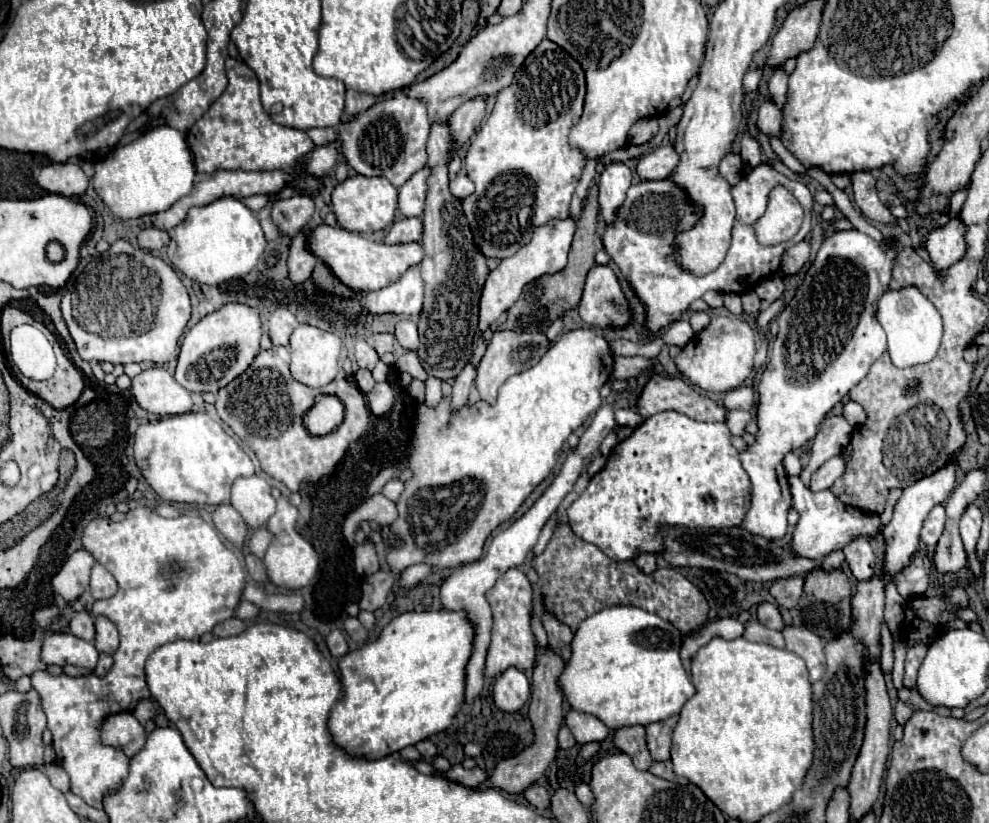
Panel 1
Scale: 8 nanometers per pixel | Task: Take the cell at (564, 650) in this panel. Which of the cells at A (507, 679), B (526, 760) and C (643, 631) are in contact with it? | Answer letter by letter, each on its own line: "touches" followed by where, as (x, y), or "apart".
A: apart
B: touches (557, 654)
C: touches (570, 648)

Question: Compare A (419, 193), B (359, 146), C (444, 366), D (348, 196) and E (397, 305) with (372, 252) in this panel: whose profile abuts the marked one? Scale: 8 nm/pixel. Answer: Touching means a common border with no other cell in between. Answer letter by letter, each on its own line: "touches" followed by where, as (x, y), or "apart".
A: apart
B: apart
C: touches (424, 252)
D: touches (351, 231)
E: touches (391, 283)

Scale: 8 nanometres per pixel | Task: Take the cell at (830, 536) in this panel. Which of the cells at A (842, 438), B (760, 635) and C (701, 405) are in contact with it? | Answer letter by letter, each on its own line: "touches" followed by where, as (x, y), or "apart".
A: touches (803, 483)
B: apart
C: apart

